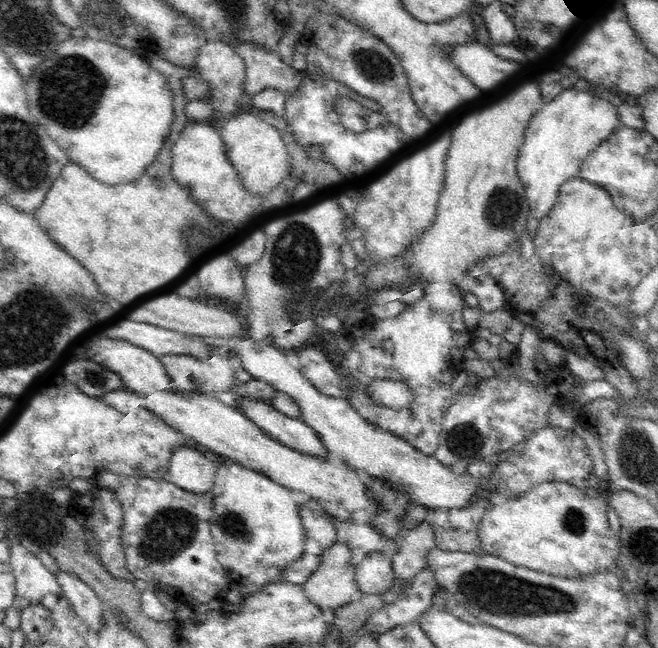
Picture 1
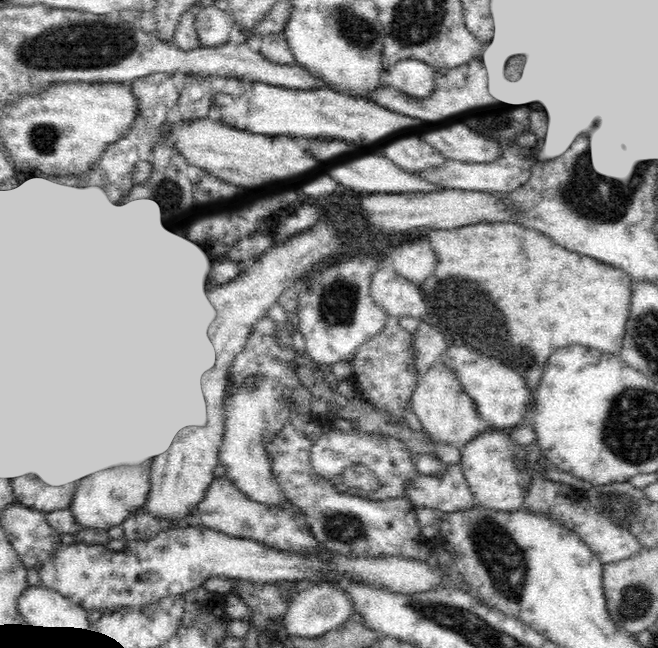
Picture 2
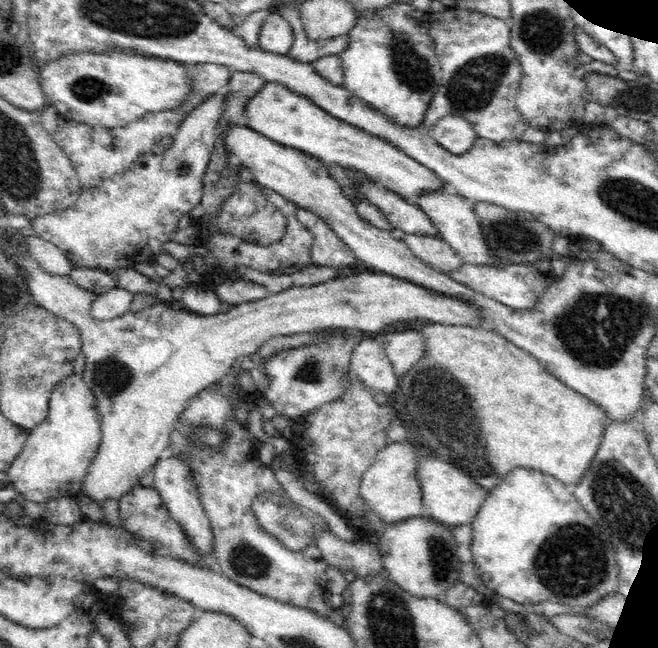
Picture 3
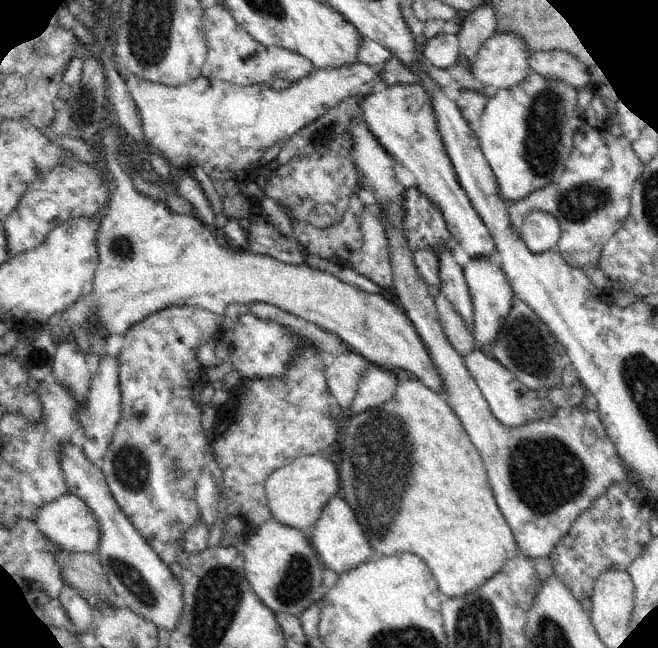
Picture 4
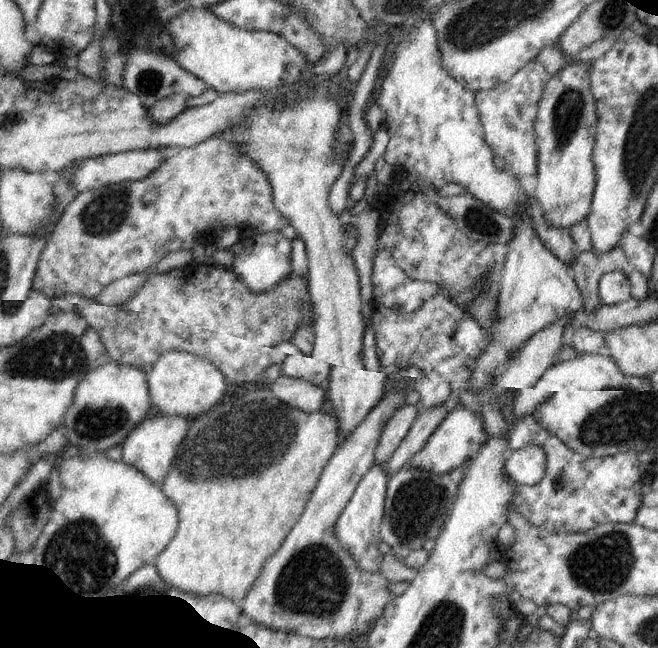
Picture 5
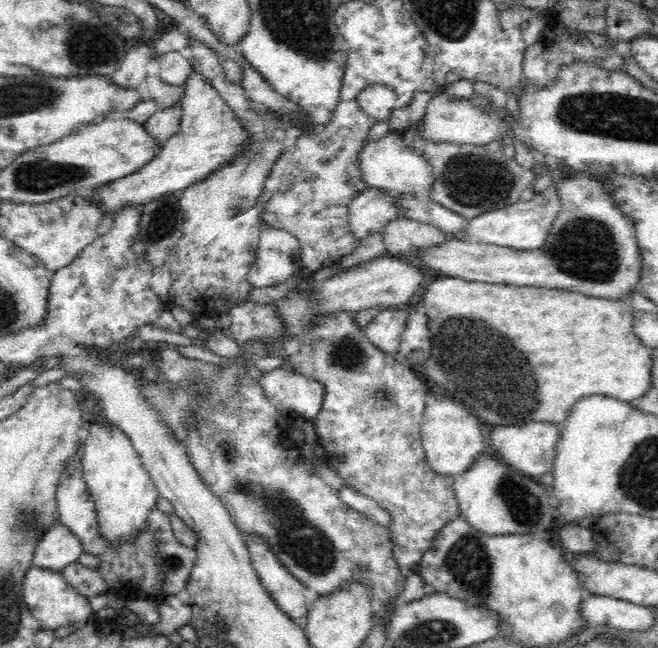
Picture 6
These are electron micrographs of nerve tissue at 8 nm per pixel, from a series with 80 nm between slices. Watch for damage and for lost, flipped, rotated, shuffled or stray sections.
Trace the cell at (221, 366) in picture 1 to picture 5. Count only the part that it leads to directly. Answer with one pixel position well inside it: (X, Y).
(402, 420)

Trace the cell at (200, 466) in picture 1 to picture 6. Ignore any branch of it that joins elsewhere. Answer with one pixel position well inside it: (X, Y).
(379, 102)

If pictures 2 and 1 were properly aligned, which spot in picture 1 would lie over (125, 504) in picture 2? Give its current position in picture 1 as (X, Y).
(555, 111)

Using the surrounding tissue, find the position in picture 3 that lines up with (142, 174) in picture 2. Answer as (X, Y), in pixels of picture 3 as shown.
(166, 144)

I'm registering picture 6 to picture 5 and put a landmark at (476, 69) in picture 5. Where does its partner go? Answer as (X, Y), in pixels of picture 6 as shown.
(26, 278)

